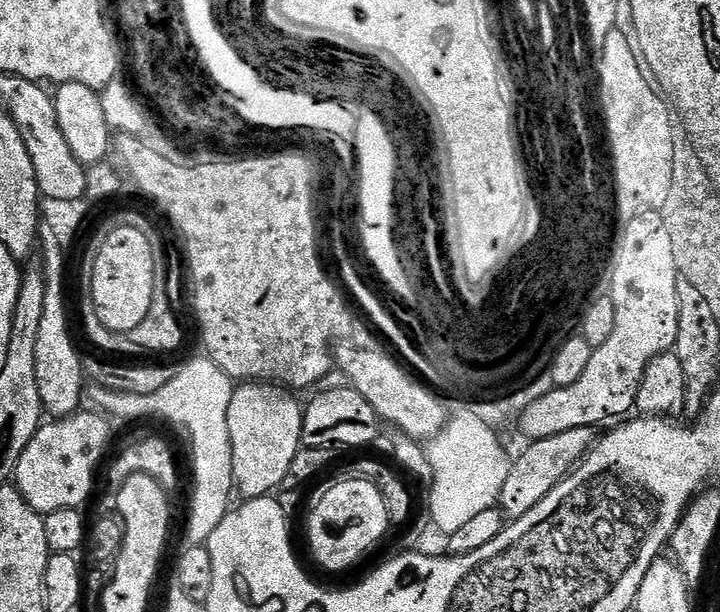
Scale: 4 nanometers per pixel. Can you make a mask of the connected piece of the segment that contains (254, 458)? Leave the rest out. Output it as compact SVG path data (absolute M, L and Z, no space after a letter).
M244 382L231 394L227 410L230 431L231 470L235 489L241 497L252 499L273 493L290 470L290 464L301 448L303 407L283 385L267 382Z

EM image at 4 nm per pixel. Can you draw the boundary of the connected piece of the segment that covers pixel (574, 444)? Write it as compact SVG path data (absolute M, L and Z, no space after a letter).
M575 428L562 430L562 434L525 443L526 446L521 450L520 457L517 455L513 459L510 474L506 474L506 482L502 486L498 505L500 511L509 521L514 521L522 518L522 514L534 510L534 506L542 502L542 498L546 498L546 494L550 494L554 486L561 484L568 473L588 455L588 451L597 439L596 428Z

